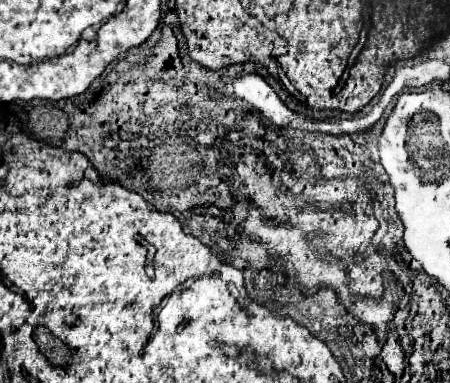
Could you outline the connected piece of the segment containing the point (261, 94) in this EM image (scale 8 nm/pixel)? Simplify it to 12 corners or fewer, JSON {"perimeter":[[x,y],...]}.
{"perimeter":[[256,73],[236,79],[234,93],[278,127],[300,129],[292,113]]}

